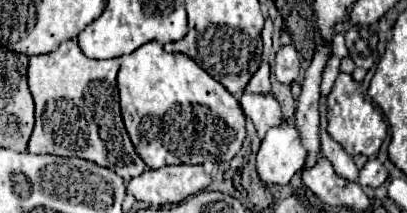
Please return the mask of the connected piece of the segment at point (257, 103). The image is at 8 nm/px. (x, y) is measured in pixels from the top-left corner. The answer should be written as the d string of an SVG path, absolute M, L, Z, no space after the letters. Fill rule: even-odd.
M243 93L239 97L241 109L245 113L245 117L249 117L257 129L259 139L263 139L265 134L271 127L283 125L283 115L281 115L281 107L277 103L277 99L273 95L251 95L251 93Z

